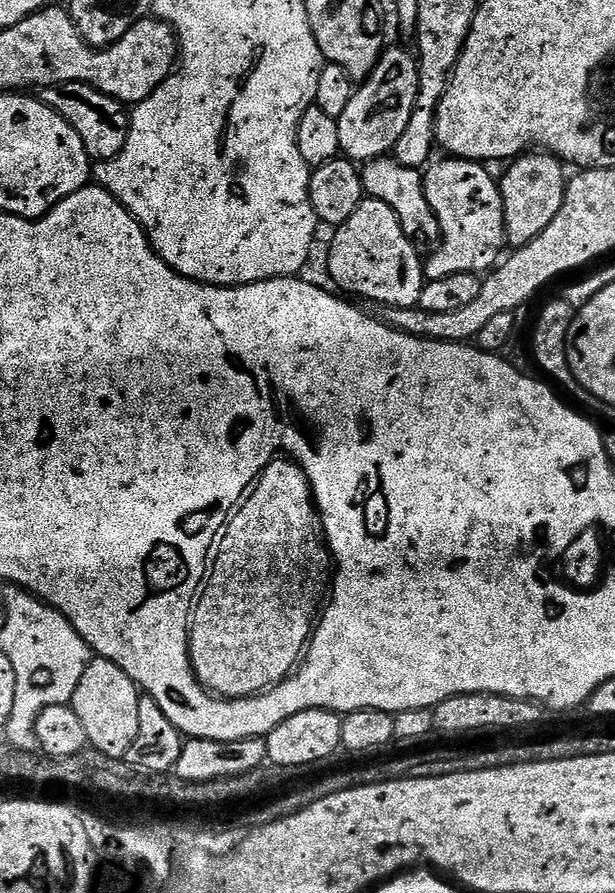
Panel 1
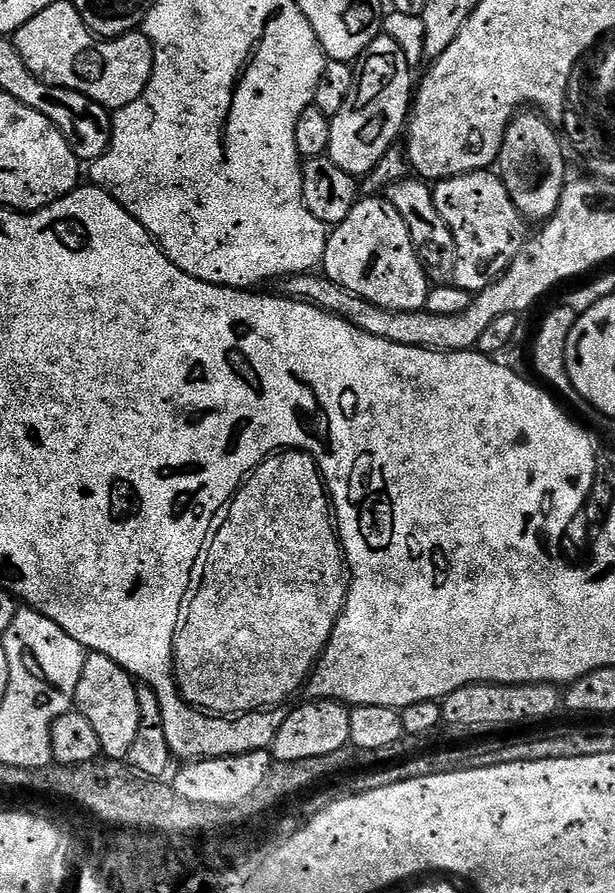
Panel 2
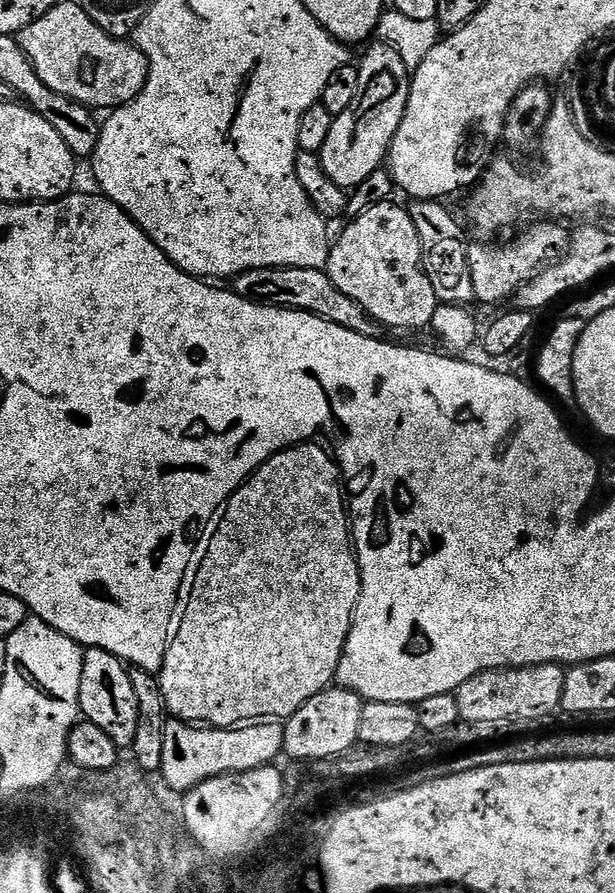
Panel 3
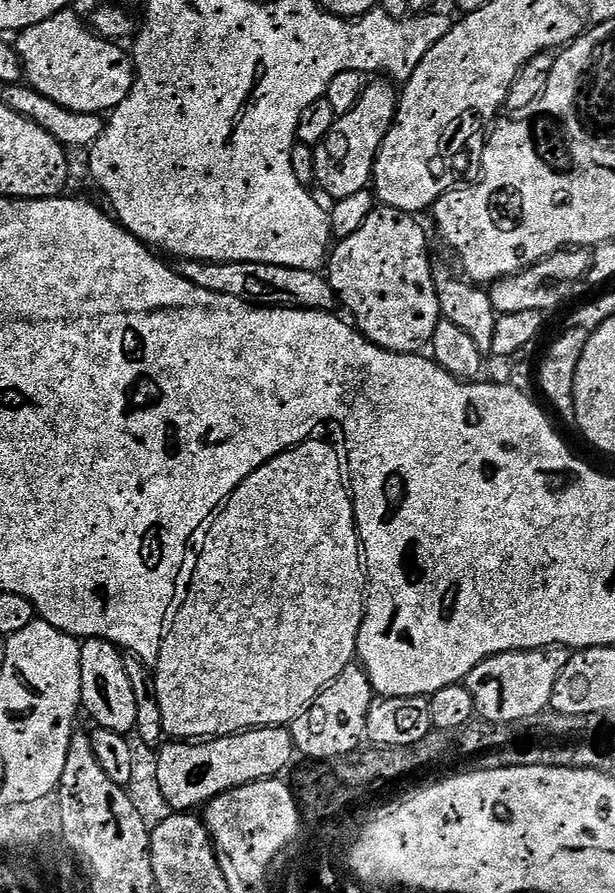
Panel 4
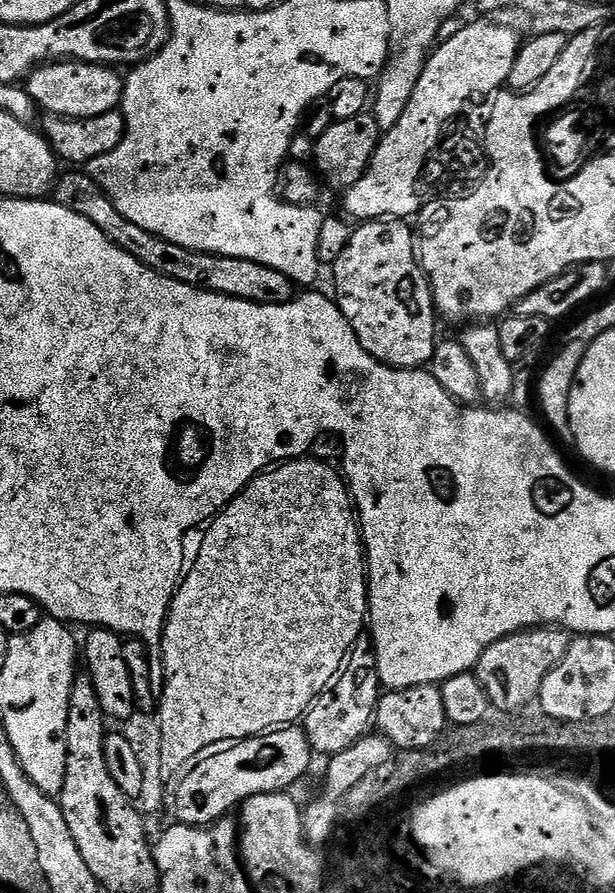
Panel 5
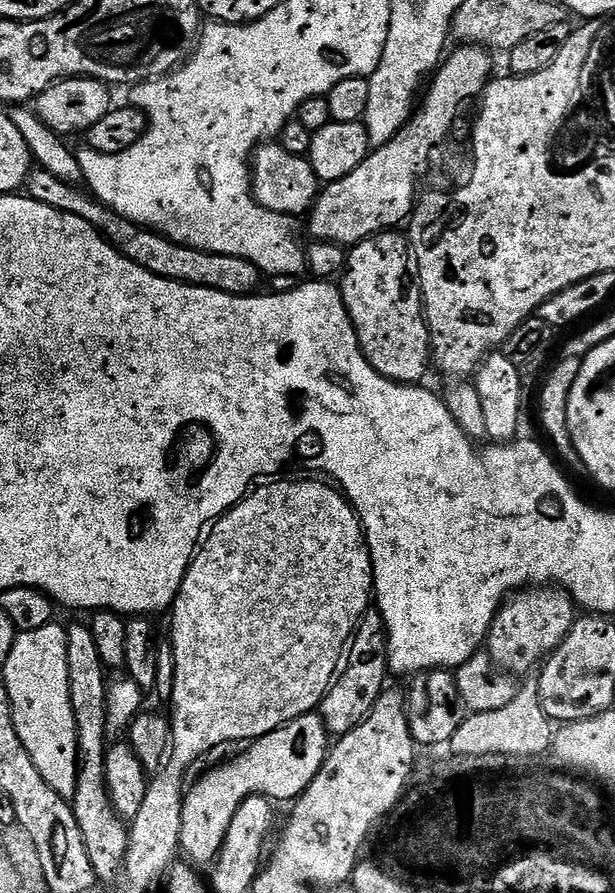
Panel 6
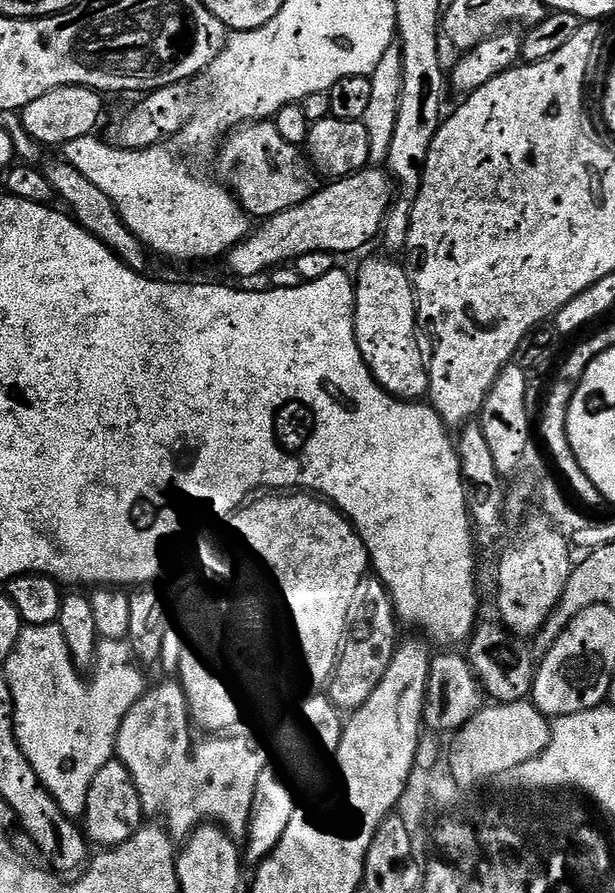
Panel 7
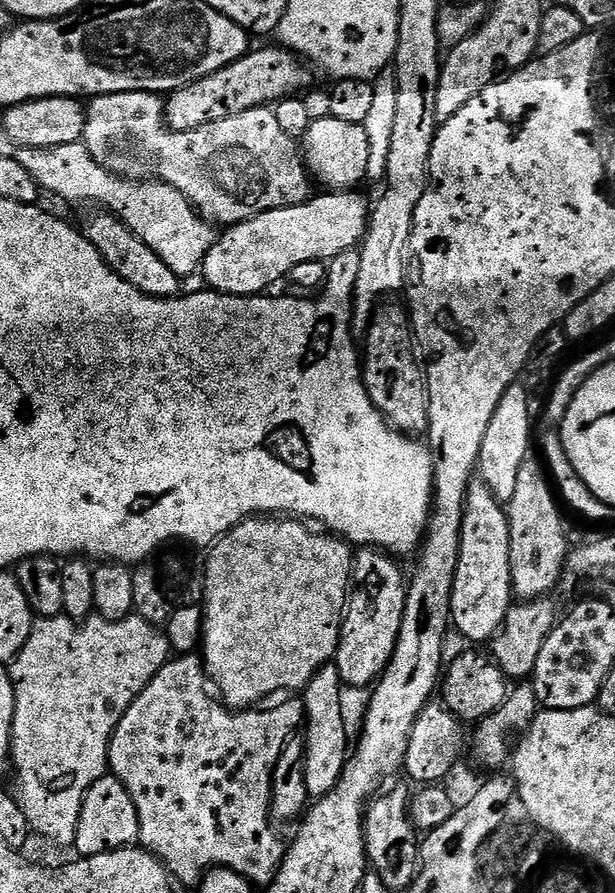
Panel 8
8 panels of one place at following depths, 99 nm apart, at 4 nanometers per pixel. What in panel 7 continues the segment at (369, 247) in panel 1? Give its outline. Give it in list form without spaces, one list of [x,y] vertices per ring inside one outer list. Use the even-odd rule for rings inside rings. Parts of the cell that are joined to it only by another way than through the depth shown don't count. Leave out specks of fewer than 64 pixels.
[[[372,256],[369,260],[362,261],[356,277],[354,276],[356,302],[350,314],[356,320],[356,348],[362,350],[365,369],[371,372],[372,379],[378,381],[388,395],[395,396],[400,402],[416,402],[428,396],[428,365],[425,349],[424,352],[420,349],[416,292],[412,289],[412,280],[407,274],[405,265],[395,264],[394,261],[387,260],[392,258],[384,256]]]

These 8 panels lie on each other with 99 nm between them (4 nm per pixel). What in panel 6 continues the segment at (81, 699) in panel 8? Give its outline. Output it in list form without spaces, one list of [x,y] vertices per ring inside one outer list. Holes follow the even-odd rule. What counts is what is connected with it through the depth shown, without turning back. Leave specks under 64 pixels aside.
[[[53,622],[38,630],[17,635],[2,670],[2,682],[8,691],[14,730],[26,746],[26,754],[34,758],[34,766],[48,785],[60,796],[70,798],[76,792],[80,773],[78,742],[76,741],[76,715],[70,700],[68,671],[66,670],[65,625]]]

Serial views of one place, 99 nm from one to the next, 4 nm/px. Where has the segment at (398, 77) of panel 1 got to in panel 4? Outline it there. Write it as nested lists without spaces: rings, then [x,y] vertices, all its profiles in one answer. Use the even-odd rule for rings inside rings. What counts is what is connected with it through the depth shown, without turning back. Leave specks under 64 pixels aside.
[[[373,79],[362,98],[358,98],[358,106],[354,106],[350,114],[339,117],[330,134],[326,134],[324,141],[315,145],[315,183],[320,184],[321,190],[332,196],[333,201],[350,198],[350,194],[365,191],[373,183],[376,156],[380,153],[386,134],[396,121],[398,103],[397,89],[392,89],[393,85],[387,79],[384,80]]]

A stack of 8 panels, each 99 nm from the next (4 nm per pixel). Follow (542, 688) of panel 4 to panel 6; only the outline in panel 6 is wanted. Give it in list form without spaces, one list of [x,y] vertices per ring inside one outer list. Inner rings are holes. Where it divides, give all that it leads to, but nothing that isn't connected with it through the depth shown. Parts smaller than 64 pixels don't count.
[[[534,586],[529,590],[522,590],[497,612],[488,632],[487,654],[501,672],[516,678],[523,677],[532,666],[551,656],[553,650],[566,638],[577,618],[577,609],[567,592],[552,586]]]

